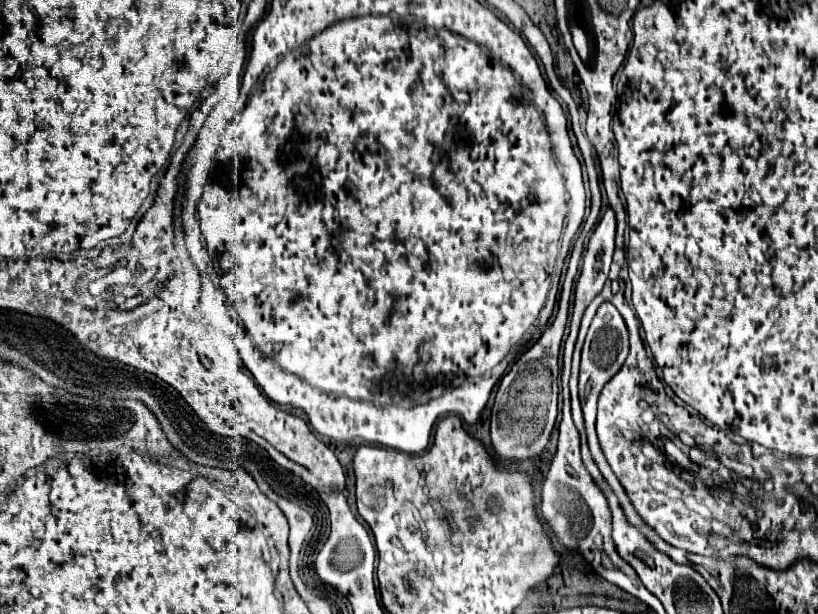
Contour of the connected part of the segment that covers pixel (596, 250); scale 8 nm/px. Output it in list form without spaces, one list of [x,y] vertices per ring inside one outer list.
[[[608,208],[606,214],[602,216],[602,220],[598,222],[598,226],[594,228],[594,232],[590,236],[590,242],[588,242],[588,248],[582,256],[582,270],[580,270],[580,278],[576,282],[576,288],[574,288],[574,308],[572,308],[572,318],[570,318],[570,334],[568,334],[568,340],[564,344],[564,354],[566,354],[564,360],[572,360],[572,352],[574,352],[574,344],[576,344],[582,314],[588,308],[588,304],[600,294],[600,290],[602,290],[602,286],[608,278],[608,270],[610,270],[612,254],[614,254],[614,232],[616,232],[616,218],[614,218],[614,212]]]

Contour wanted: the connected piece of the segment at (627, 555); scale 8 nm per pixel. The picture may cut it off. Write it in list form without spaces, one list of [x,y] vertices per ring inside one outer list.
[[[616,508],[612,510],[612,538],[616,544],[618,554],[632,566],[632,548],[640,548],[640,544],[650,544],[642,534],[632,534],[632,524],[628,524],[628,520],[624,518],[624,510],[620,512],[620,516],[616,516]]]

